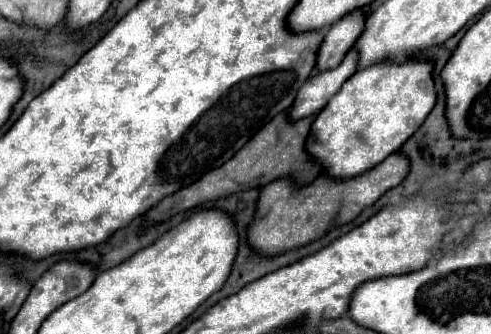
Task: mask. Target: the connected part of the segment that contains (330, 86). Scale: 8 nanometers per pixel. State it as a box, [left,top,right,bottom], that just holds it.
[291,49,359,119]

